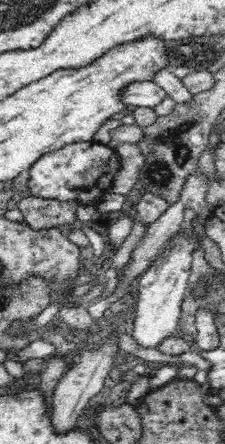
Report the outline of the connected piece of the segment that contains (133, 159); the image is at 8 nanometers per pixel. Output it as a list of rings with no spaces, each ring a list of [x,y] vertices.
[[[136,143],[119,144],[117,153],[120,158],[120,167],[117,175],[113,178],[113,184],[109,188],[109,194],[129,197],[139,182],[140,170],[144,167],[144,156],[141,148]]]

